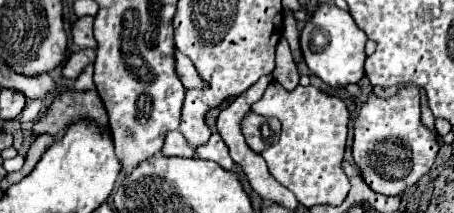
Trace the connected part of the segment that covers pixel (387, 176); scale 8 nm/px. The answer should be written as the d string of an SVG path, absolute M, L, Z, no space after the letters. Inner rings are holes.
M404 87L392 99L380 99L370 95L354 119L354 145L352 155L362 171L364 181L382 195L398 195L412 187L422 175L426 175L438 153L436 137L420 123L418 87ZM374 157L382 157L376 165L370 165Z

